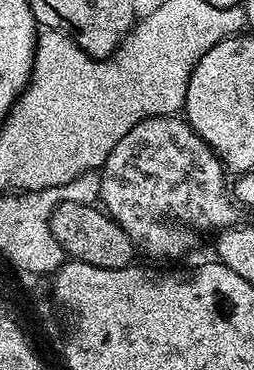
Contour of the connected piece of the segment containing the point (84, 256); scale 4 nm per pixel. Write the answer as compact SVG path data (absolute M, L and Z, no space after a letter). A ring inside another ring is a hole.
M63 203L57 205L50 217L52 235L63 246L71 259L97 265L101 269L121 269L136 262L137 248L133 240L113 221L106 211L98 206L83 203Z

